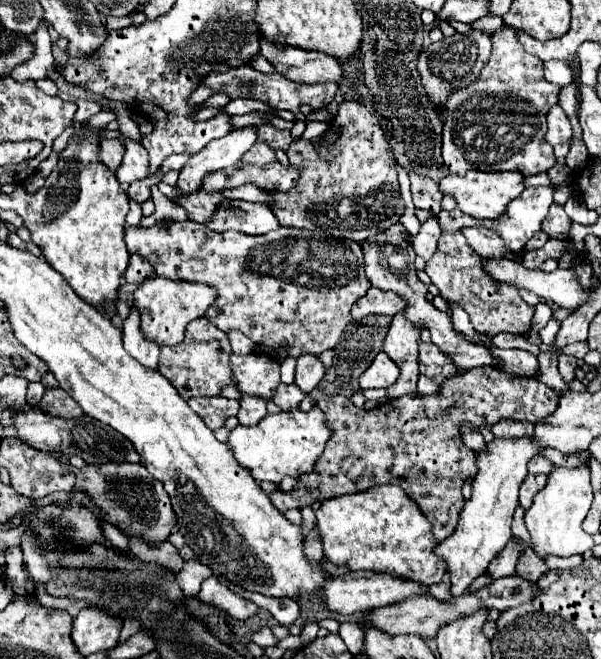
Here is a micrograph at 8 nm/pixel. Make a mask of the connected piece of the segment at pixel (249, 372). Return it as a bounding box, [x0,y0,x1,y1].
[230,351,280,399]

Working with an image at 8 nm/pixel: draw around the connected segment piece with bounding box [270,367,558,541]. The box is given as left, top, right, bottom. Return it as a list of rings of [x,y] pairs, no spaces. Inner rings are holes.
[[[474,367],[462,377],[446,379],[442,391],[428,397],[400,397],[398,401],[386,401],[366,411],[358,409],[344,395],[332,395],[320,399],[318,407],[326,413],[326,421],[334,429],[326,451],[312,473],[298,477],[292,491],[270,495],[272,505],[278,511],[292,507],[302,509],[316,501],[360,493],[380,483],[392,483],[400,485],[406,495],[418,503],[420,511],[432,523],[434,535],[442,541],[450,537],[458,525],[458,515],[464,505],[464,479],[478,471],[476,453],[462,443],[460,427],[492,427],[502,417],[536,423],[554,413],[558,395],[546,389],[538,379],[514,377],[494,367]]]

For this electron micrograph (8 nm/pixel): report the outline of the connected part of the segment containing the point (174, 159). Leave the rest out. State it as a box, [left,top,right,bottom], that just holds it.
[160,153,190,173]

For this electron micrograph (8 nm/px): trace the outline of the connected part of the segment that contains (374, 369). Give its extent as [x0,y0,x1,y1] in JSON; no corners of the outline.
[360,353,400,389]

